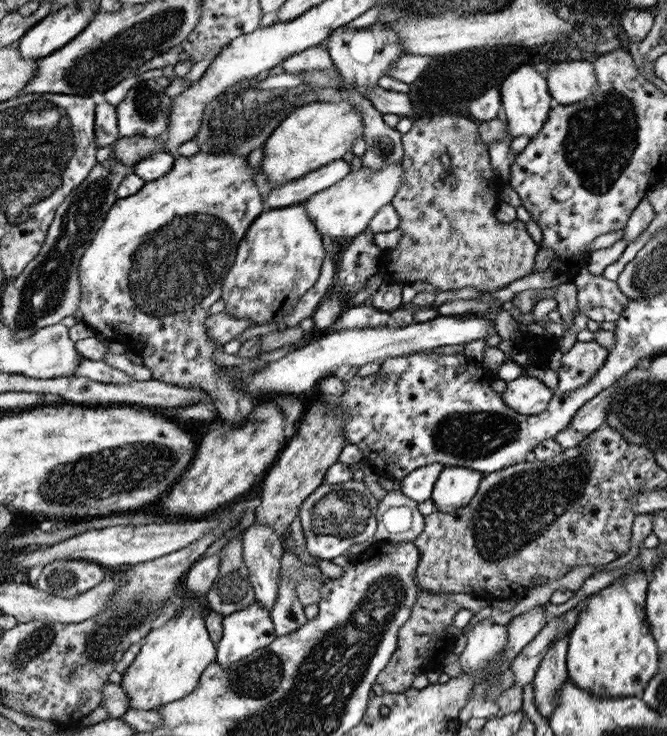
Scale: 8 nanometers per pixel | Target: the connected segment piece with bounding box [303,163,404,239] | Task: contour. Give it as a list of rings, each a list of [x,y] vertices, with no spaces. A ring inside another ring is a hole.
[[[402,163],[384,166],[380,170],[360,166],[360,169],[352,170],[340,182],[310,196],[303,205],[308,212],[308,218],[312,220],[321,235],[326,234],[333,239],[341,236],[352,238],[368,229],[370,221],[380,208],[391,204],[402,181],[404,181]]]

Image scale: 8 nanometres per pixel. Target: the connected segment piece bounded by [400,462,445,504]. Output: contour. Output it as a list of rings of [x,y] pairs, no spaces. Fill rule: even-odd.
[[[433,462],[413,470],[409,476],[402,479],[400,492],[418,504],[430,499],[435,483],[444,467],[442,463]]]

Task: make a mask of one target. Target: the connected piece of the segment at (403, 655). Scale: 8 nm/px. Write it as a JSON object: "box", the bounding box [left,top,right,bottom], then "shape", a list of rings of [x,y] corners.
{"box":[376,592,462,693],"shape":[[[436,592],[418,595],[410,619],[398,631],[398,646],[392,658],[376,678],[385,693],[404,693],[412,687],[418,674],[427,674],[442,665],[443,659],[453,652],[454,642],[458,638],[458,634],[452,634],[446,628],[453,626],[454,616],[460,610],[462,606],[450,600],[448,595],[438,595]]]}

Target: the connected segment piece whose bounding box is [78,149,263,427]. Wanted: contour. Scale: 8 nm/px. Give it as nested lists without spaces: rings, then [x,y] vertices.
[[[208,150],[207,154],[198,152],[194,156],[182,156],[177,154],[174,160],[174,166],[168,174],[164,174],[158,180],[146,182],[144,186],[132,196],[123,199],[114,199],[112,208],[108,211],[102,226],[92,237],[90,245],[86,247],[78,267],[78,280],[81,286],[80,302],[78,310],[82,314],[82,321],[90,326],[96,333],[102,335],[106,341],[113,340],[123,344],[126,350],[135,352],[143,358],[143,366],[152,371],[153,379],[165,384],[175,385],[184,389],[193,389],[197,386],[213,400],[224,424],[238,427],[245,419],[249,418],[256,403],[251,397],[243,394],[241,390],[240,375],[237,376],[218,376],[222,369],[215,361],[215,353],[222,352],[222,344],[214,344],[208,341],[205,320],[210,316],[210,306],[219,300],[222,295],[222,287],[225,276],[229,268],[234,264],[240,240],[244,238],[248,227],[256,220],[257,216],[262,213],[262,198],[256,183],[253,180],[255,170],[249,165],[248,156],[240,154],[216,154]]]

